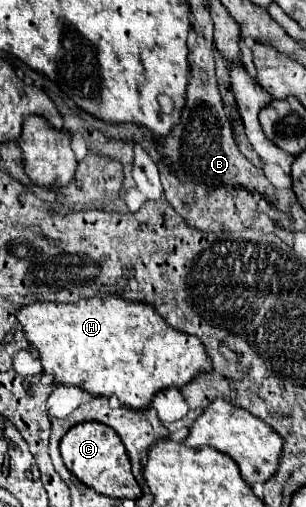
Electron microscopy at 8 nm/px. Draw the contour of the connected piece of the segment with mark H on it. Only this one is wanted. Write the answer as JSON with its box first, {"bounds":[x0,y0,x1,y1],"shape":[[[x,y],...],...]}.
{"bounds":[17,297,211,407],"shape":[[[121,297],[107,299],[81,299],[77,303],[49,303],[37,301],[23,305],[17,311],[17,321],[23,327],[25,339],[39,353],[43,373],[53,375],[53,385],[79,387],[93,397],[115,395],[127,407],[147,407],[153,395],[167,387],[187,385],[199,371],[209,371],[211,361],[193,335],[171,329],[163,317],[147,303],[131,303]]]}

